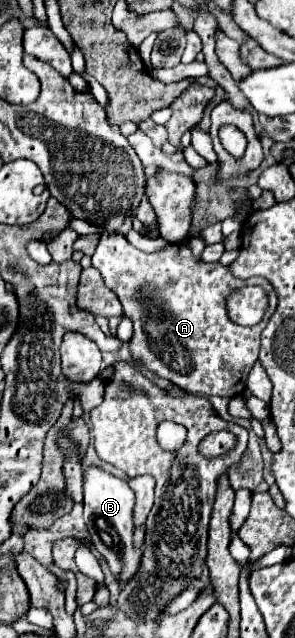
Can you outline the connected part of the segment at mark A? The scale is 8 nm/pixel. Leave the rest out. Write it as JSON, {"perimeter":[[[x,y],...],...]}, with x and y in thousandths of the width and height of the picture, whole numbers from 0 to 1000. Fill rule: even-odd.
{"perimeter":[[[346,368],[339,381],[325,387],[325,397],[312,400],[312,415],[346,428],[359,447],[400,462],[400,469],[420,478],[420,494],[434,494],[454,506],[454,528],[441,531],[441,556],[447,569],[475,569],[515,585],[536,585],[536,591],[556,591],[603,603],[610,610],[685,619],[685,622],[807,622],[834,613],[834,594],[854,578],[854,572],[875,563],[881,547],[881,522],[895,509],[908,506],[915,494],[936,484],[936,459],[908,440],[888,434],[847,434],[834,440],[793,437],[766,418],[746,412],[671,412],[658,409],[644,390],[631,381],[590,381],[536,397],[488,397],[461,390],[420,368]],[[841,447],[881,447],[908,462],[908,484],[895,491],[895,500],[875,509],[827,513],[793,506],[773,497],[766,469],[780,459],[841,450]]]}

